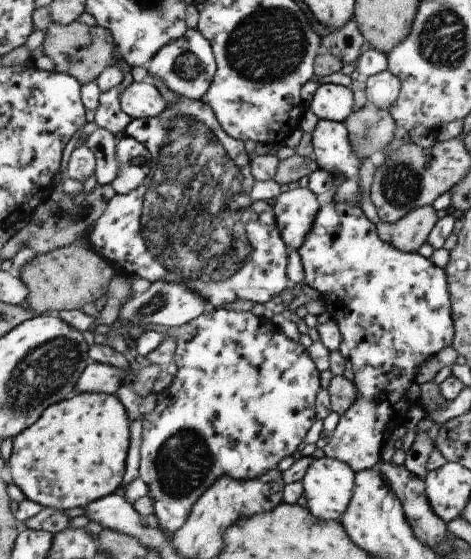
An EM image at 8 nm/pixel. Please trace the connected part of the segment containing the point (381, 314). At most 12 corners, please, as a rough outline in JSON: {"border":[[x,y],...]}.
{"border":[[319,206],[298,254],[356,400],[323,452],[377,468],[453,346],[443,268]]}

